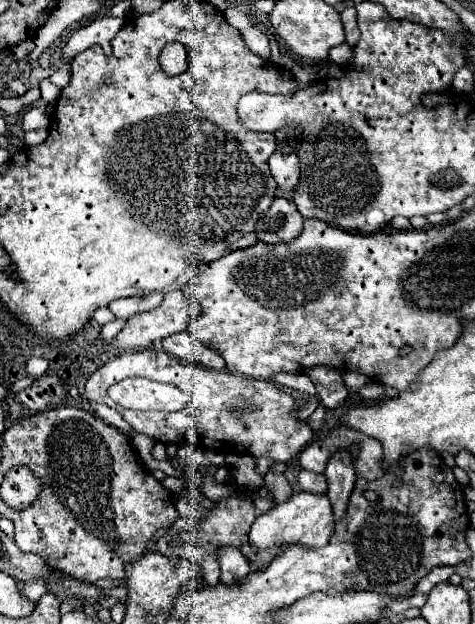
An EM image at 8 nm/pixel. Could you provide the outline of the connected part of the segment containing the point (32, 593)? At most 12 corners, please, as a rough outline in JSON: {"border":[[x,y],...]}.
{"border":[[44,579],[24,583],[24,597],[32,603],[48,591]]}

